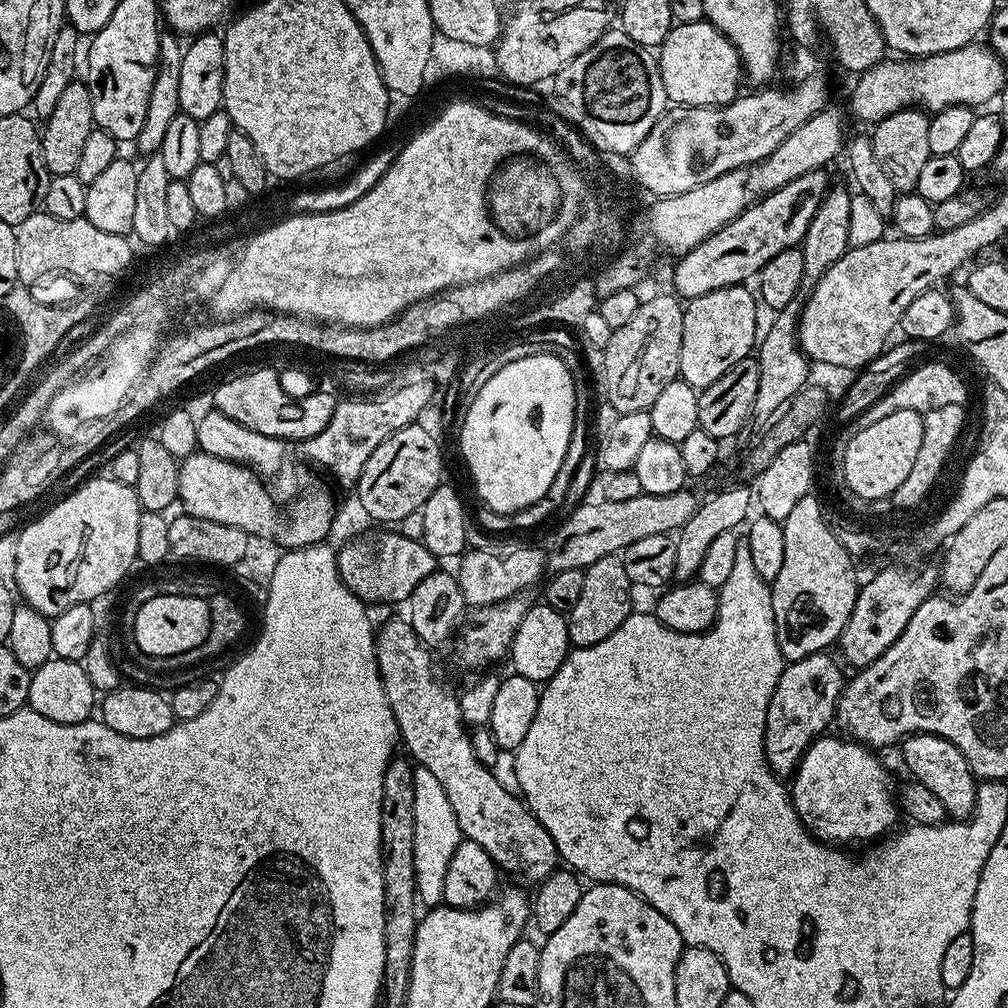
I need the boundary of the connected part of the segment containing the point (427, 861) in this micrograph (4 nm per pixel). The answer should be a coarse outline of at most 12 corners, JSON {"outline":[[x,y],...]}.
{"outline":[[414,774],[414,874],[425,909],[443,901],[461,839],[446,790]]}

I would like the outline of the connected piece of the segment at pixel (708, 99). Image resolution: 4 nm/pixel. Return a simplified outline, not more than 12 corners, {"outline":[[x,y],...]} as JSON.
{"outline":[[707,19],[673,23],[658,49],[673,105],[741,91],[738,50]]}

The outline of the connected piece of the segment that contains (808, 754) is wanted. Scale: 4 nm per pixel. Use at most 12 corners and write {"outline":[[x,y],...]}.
{"outline":[[825,734],[791,777],[796,817],[829,846],[897,827],[873,749]]}

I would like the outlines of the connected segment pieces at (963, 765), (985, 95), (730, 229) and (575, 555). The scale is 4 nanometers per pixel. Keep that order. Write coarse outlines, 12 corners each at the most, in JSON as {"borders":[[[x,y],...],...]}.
{"borders":[[[932,732],[898,751],[915,783],[963,822],[976,809],[978,778],[962,750]],[[991,47],[885,58],[859,73],[867,126],[903,108],[935,114],[995,101]],[[802,174],[683,253],[685,301],[803,245],[828,174]],[[687,487],[580,504],[547,549],[552,572],[586,569],[700,508]]]}

